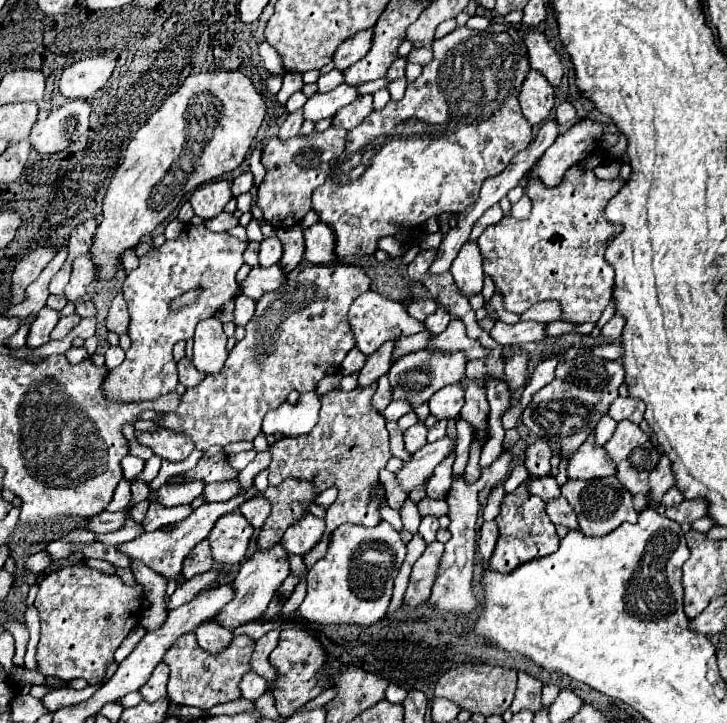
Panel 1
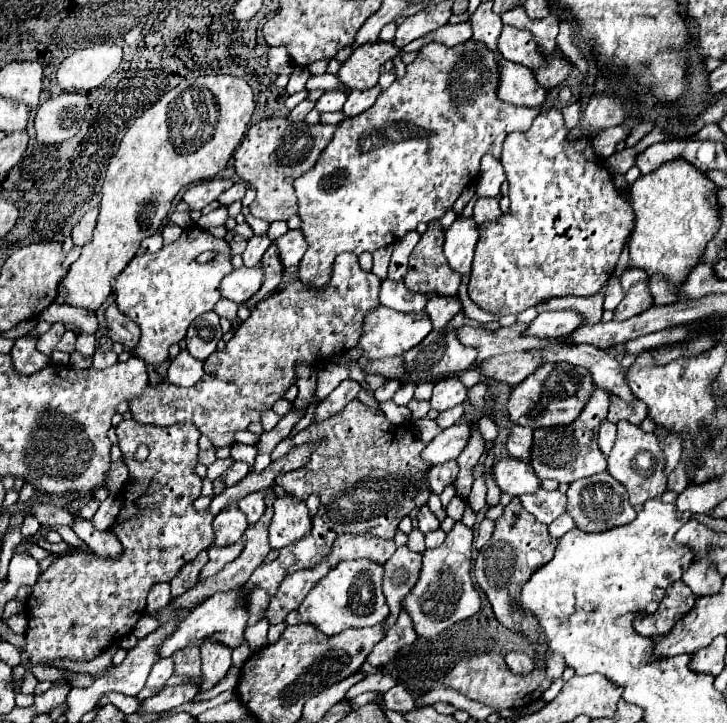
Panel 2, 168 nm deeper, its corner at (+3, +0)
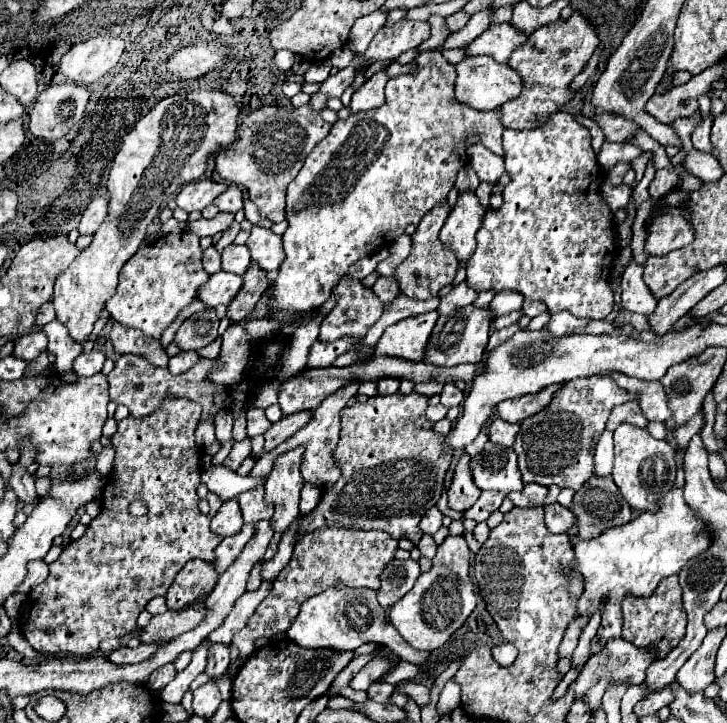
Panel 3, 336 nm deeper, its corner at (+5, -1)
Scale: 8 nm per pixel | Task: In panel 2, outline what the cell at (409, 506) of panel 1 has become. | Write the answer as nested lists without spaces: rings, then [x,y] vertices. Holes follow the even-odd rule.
[[[413,527],[413,531],[409,533],[409,549],[415,553],[425,551],[425,535],[417,527]]]

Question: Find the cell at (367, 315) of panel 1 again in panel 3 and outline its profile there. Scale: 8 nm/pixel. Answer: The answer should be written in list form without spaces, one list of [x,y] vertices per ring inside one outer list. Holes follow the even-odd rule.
[[[433,310],[433,312],[409,316],[391,324],[379,338],[375,346],[375,354],[399,356],[413,362],[423,360],[423,350],[437,318],[439,314]]]

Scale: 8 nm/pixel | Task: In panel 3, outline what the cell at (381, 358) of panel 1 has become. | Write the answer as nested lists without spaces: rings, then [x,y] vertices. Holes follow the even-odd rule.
[[[299,412],[293,416],[285,416],[279,422],[275,422],[267,432],[265,432],[265,448],[263,454],[273,450],[273,446],[285,442],[287,438],[291,438],[295,432],[301,430],[301,426],[305,426],[311,420],[311,412]]]

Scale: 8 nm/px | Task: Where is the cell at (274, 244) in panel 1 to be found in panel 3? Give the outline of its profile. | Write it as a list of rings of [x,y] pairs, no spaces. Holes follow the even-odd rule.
[[[233,244],[223,250],[223,270],[243,276],[245,270],[249,268],[249,264],[251,264],[251,256],[249,256],[247,244],[243,244],[243,246]]]

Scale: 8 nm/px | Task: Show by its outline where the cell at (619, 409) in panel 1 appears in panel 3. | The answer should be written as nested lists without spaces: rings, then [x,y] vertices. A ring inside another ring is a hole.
[[[625,402],[625,404],[619,404],[617,408],[613,408],[611,416],[607,420],[607,430],[613,432],[623,422],[629,422],[629,424],[641,426],[641,428],[647,426],[647,418],[641,414],[641,410],[637,408],[635,402]]]

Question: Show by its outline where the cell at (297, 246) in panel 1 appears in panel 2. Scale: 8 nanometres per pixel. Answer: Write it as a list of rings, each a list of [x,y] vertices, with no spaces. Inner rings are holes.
[[[275,245],[265,251],[263,259],[259,261],[259,267],[263,269],[263,275],[265,275],[265,277],[263,277],[263,287],[261,287],[261,291],[255,293],[255,297],[251,297],[251,299],[247,301],[247,307],[249,307],[249,309],[253,309],[255,303],[259,303],[259,301],[265,299],[267,295],[271,295],[271,291],[273,291],[273,289],[279,285],[279,281],[281,281],[283,267],[281,267],[281,261],[279,261],[279,257],[277,257],[277,247],[275,247]]]

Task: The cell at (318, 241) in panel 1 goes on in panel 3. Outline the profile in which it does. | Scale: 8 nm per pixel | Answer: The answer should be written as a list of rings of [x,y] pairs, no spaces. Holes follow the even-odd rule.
[[[253,224],[251,236],[247,240],[247,246],[251,250],[251,260],[257,262],[269,276],[271,272],[277,272],[285,260],[283,250],[283,238],[271,232],[269,228]]]

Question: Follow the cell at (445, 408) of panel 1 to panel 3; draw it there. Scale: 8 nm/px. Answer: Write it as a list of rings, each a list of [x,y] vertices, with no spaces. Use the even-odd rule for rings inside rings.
[[[445,384],[443,392],[441,392],[441,404],[451,408],[451,406],[459,406],[463,402],[463,392],[455,386],[455,384]]]

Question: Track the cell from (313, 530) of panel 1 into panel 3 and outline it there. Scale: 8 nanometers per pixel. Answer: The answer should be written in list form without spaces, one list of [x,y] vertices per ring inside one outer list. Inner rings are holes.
[[[301,448],[279,456],[271,476],[267,476],[265,502],[275,506],[275,514],[269,520],[275,534],[265,550],[265,560],[269,560],[277,552],[281,536],[299,518],[301,488],[305,484],[305,480],[299,474],[299,464],[301,464]]]

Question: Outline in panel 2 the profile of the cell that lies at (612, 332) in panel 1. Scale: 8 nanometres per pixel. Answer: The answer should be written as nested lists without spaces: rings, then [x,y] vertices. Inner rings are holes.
[[[645,281],[635,283],[635,285],[627,291],[625,299],[617,305],[617,309],[615,309],[615,319],[625,321],[625,319],[629,319],[629,317],[633,317],[633,315],[639,315],[639,313],[647,311],[649,307],[653,307],[653,297],[651,297],[651,293],[649,293],[647,283],[645,283]]]

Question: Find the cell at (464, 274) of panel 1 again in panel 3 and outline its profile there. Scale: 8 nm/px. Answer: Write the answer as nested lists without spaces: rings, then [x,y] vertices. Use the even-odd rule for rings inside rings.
[[[473,192],[459,194],[455,208],[445,220],[439,240],[457,256],[459,262],[467,262],[475,252],[475,234],[481,228],[485,208],[479,204]]]

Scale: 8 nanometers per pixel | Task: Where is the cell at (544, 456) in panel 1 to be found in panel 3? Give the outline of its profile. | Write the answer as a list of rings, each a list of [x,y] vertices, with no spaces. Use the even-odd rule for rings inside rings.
[[[495,418],[491,422],[489,438],[495,444],[501,444],[505,448],[511,448],[513,442],[515,442],[515,438],[517,438],[517,434],[519,434],[519,424],[509,424],[509,422],[501,420],[501,418]]]

